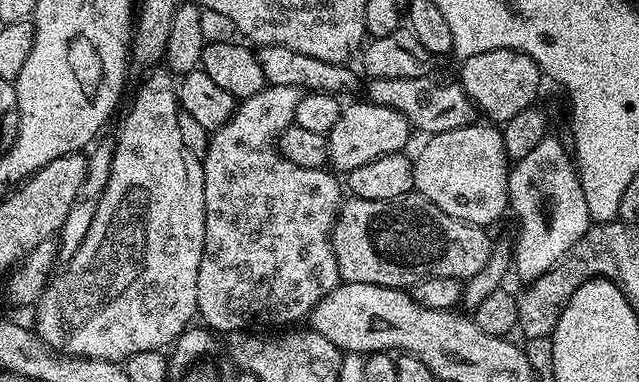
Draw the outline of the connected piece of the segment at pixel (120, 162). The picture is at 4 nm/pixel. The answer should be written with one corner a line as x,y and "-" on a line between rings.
162,68
147,74
150,75
139,84
138,91
135,92
134,99
131,100
130,107
127,108
126,115
123,116
122,123
118,126
118,142
113,143
112,172
108,176
108,184
98,201
92,228
88,228
88,236
84,236
84,244
80,244
80,248
76,248
76,256
72,256
72,260
65,263
66,271
62,275
59,273
57,276
51,277
46,291
38,299
36,309
33,311
35,314
32,326
38,337
42,339
44,345
49,346
52,350
57,350
60,354
83,358
107,358
109,362
122,364
126,359
136,356
140,352
162,350
166,348
166,345
169,347
174,344
195,321
198,313
196,276
200,272
200,256
204,248
204,228
206,227
204,172
200,159
187,148
180,136
180,124
178,123
180,107
177,93
175,93
175,79

